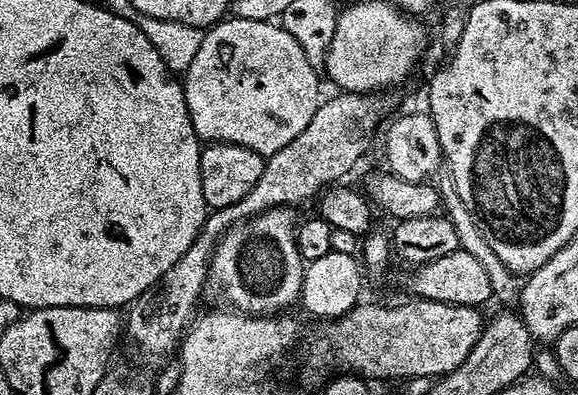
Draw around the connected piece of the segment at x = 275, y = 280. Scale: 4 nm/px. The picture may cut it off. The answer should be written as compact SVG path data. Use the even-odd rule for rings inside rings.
M284 206L282 208L270 208L265 210L261 214L256 216L251 216L248 220L242 220L241 223L233 225L225 235L220 238L215 244L215 253L211 255L211 265L207 271L207 282L205 285L206 291L208 293L212 292L217 299L220 300L220 305L226 306L228 309L234 310L236 312L246 312L253 316L266 316L268 314L279 314L287 308L291 303L298 301L300 299L300 292L302 290L303 274L305 261L303 255L299 253L299 241L297 239L297 219L295 220L296 209L291 206Z

